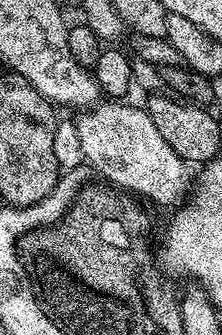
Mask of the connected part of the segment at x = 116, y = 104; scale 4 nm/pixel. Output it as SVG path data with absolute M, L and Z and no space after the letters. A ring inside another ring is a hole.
M127 101L100 102L74 120L86 166L91 166L103 178L100 180L142 197L148 204L160 203L171 208L182 204L193 183L192 176L191 179L187 176L188 164L169 149L165 137L157 133L157 127L142 106L130 107L123 102Z

